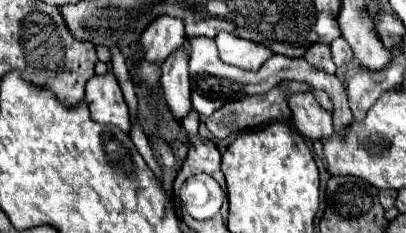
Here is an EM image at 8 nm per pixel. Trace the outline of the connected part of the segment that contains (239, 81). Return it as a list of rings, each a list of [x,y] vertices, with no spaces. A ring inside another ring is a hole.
[[[190,38],[190,84],[192,84],[192,108],[198,114],[210,116],[214,114],[220,106],[240,100],[244,96],[254,96],[254,94],[264,94],[270,88],[278,86],[280,82],[286,80],[296,80],[296,82],[308,82],[312,88],[322,88],[324,92],[330,94],[330,98],[334,100],[334,130],[344,130],[344,126],[348,126],[352,122],[352,112],[348,106],[348,98],[346,98],[346,90],[342,86],[342,82],[334,76],[328,74],[320,68],[314,68],[312,64],[308,64],[304,58],[284,58],[274,54],[272,58],[268,58],[260,70],[242,70],[236,66],[230,66],[226,62],[222,62],[218,58],[218,50],[212,38]]]

